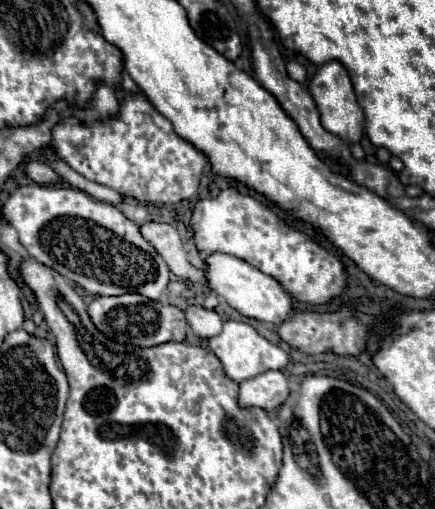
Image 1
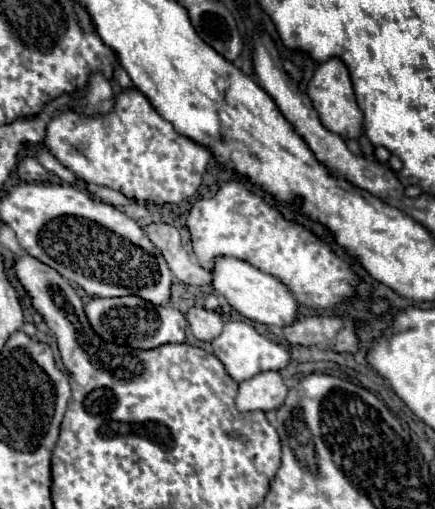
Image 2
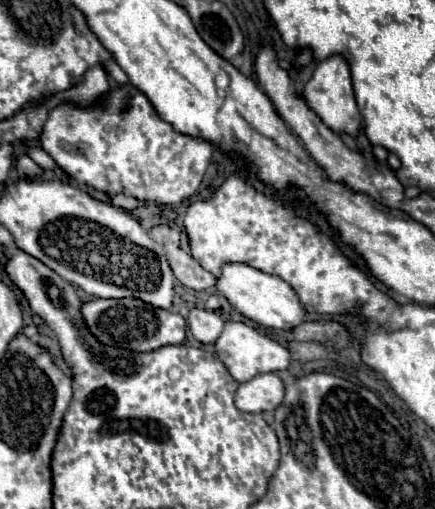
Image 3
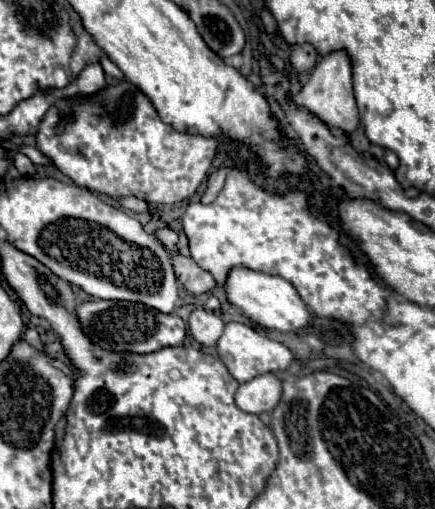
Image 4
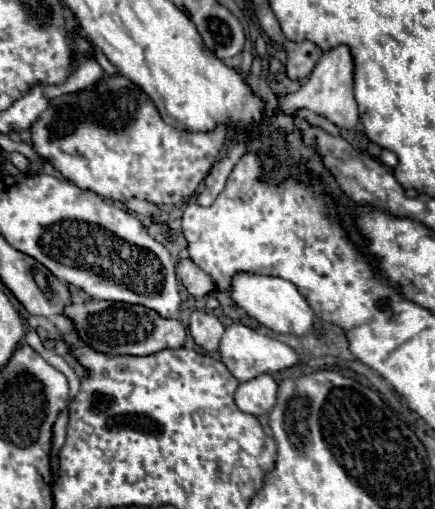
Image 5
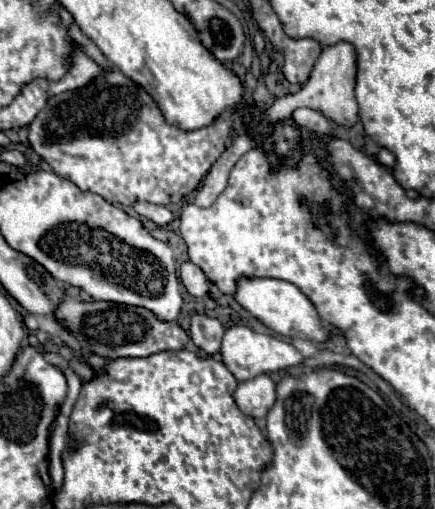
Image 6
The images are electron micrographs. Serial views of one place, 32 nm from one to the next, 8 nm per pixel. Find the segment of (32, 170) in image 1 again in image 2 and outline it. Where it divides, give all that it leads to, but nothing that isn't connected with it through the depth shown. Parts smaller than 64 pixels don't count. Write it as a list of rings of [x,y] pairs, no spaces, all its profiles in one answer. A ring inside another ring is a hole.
[[[26,156],[20,160],[18,174],[20,174],[20,178],[24,178],[28,182],[48,182],[48,178],[50,178],[50,172],[32,156]]]

